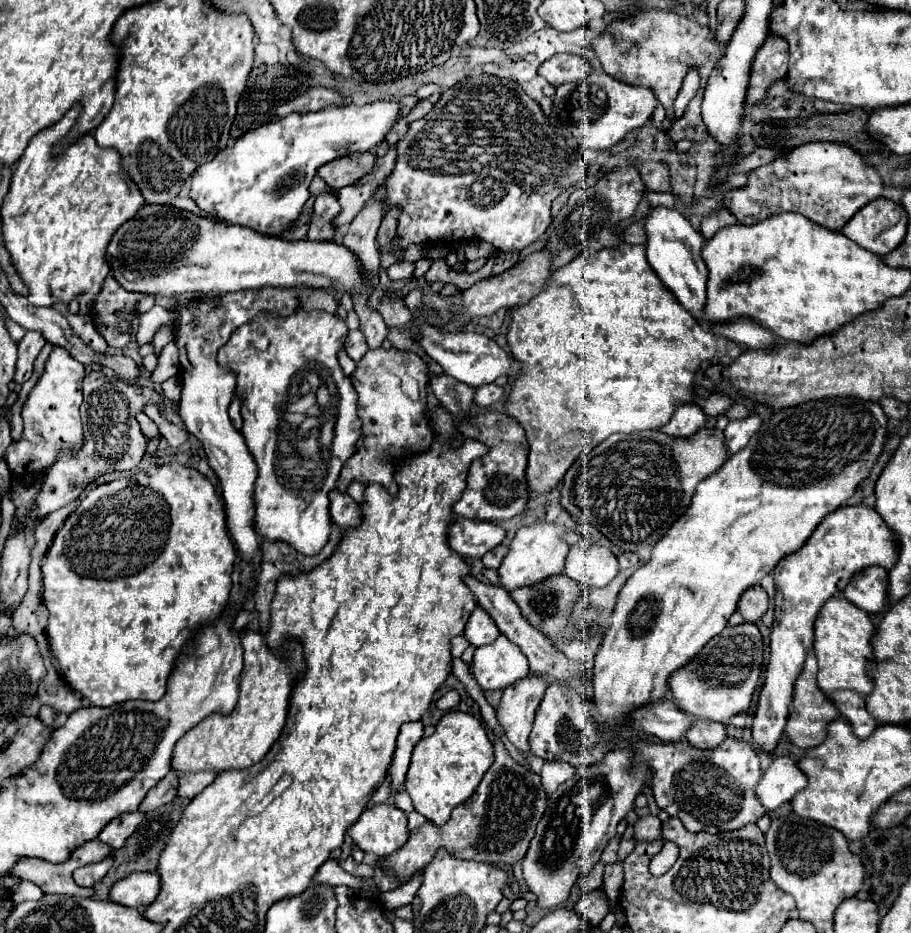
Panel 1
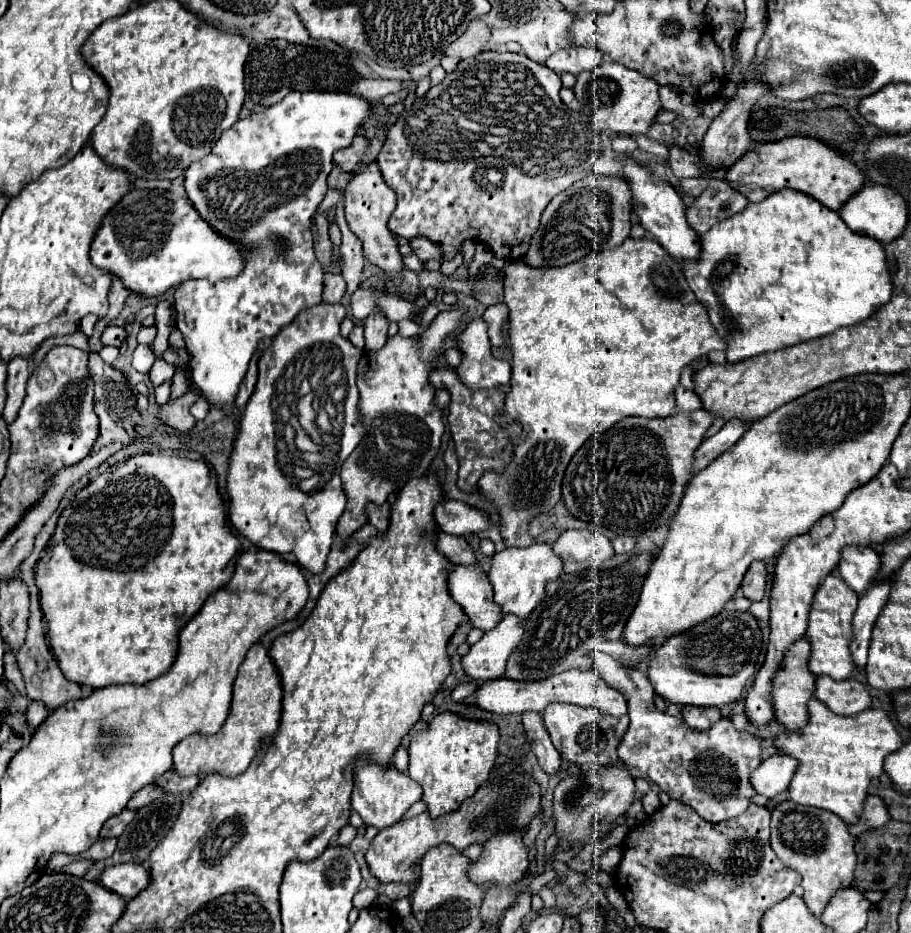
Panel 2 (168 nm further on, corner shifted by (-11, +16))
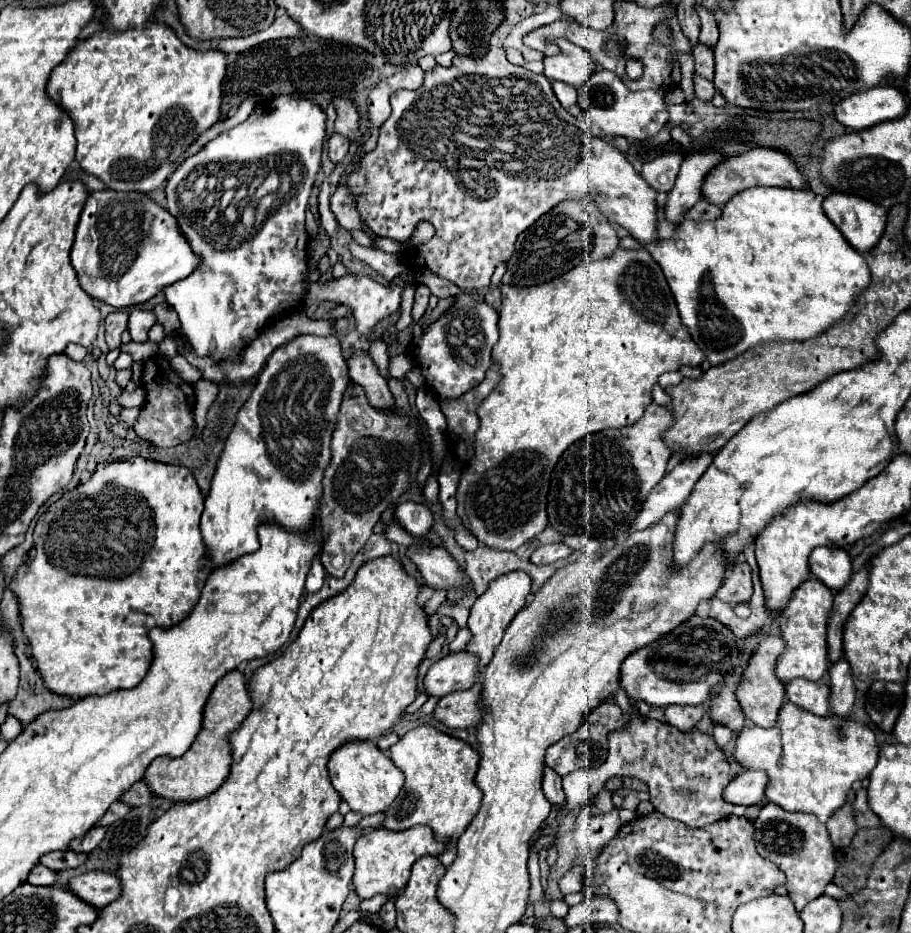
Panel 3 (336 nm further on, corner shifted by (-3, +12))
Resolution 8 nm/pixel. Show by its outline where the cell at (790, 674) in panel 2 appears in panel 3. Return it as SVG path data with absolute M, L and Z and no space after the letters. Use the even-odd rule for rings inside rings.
M770 634L768 638L764 638L758 644L758 648L754 650L750 666L744 670L744 678L738 688L738 700L742 704L746 718L750 718L760 728L774 728L778 724L778 712L780 712L782 704L786 702L786 686L784 686L784 682L778 680L778 676L774 672L778 656L784 652L784 648L786 648L786 642L780 634Z

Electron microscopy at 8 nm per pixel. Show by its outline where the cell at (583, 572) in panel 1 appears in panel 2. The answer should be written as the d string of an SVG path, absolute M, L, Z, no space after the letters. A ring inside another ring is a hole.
M566 530L566 532L562 532L556 538L556 542L552 544L552 550L562 560L588 562L590 566L598 566L604 560L614 556L610 540L602 534L594 534L588 530Z

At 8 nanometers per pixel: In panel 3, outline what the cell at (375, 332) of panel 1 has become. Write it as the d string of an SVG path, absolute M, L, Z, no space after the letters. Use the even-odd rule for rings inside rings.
M368 350L354 352L354 356L350 356L350 360L348 360L348 366L350 366L352 382L360 384L368 392L372 404L376 404L378 408L390 408L392 406L394 398L392 398L388 384L382 378L382 374L380 374L378 366L374 364Z

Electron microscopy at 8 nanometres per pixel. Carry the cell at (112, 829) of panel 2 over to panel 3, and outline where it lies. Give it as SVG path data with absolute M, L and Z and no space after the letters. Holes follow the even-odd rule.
M96 826L96 828L88 830L86 836L72 842L72 850L76 850L76 852L92 852L102 842L104 834L106 834L104 826Z

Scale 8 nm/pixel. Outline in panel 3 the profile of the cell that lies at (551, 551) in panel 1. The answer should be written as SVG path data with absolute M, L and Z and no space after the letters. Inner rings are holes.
M510 572L504 576L498 576L496 580L492 580L486 588L486 592L482 596L478 596L476 604L470 610L470 618L468 618L468 628L472 630L472 640L466 646L468 652L474 652L480 656L480 668L484 668L488 664L488 660L492 660L494 650L498 648L504 628L508 628L508 624L512 622L512 618L516 616L516 612L520 612L520 608L524 608L526 604L526 596L532 592L532 578L526 572Z

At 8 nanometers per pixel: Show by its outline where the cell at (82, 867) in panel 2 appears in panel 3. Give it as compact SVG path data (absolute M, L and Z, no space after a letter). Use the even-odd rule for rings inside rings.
M42 864L34 866L32 872L30 872L30 876L28 876L28 882L40 884L40 886L44 886L44 884L56 884L56 880L58 880L58 872L54 872L50 868L44 868Z

